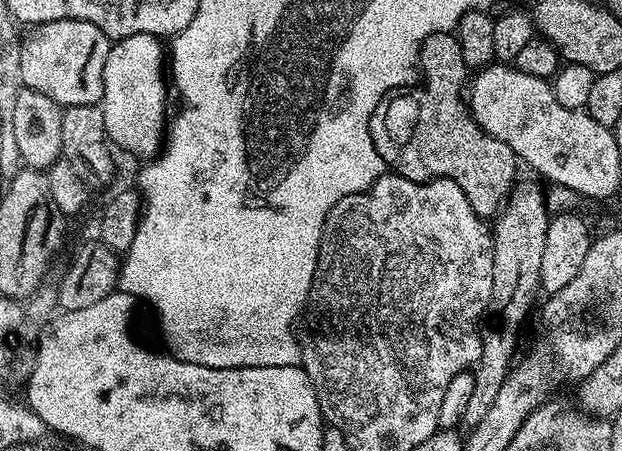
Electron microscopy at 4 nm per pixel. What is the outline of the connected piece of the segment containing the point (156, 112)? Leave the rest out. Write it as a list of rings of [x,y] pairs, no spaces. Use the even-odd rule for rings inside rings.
[[[130,35],[115,42],[106,55],[102,98],[104,129],[117,150],[125,149],[136,157],[155,154],[166,137],[164,108],[168,105],[170,89],[166,84],[166,53],[160,50],[160,45],[161,38],[154,35]]]

